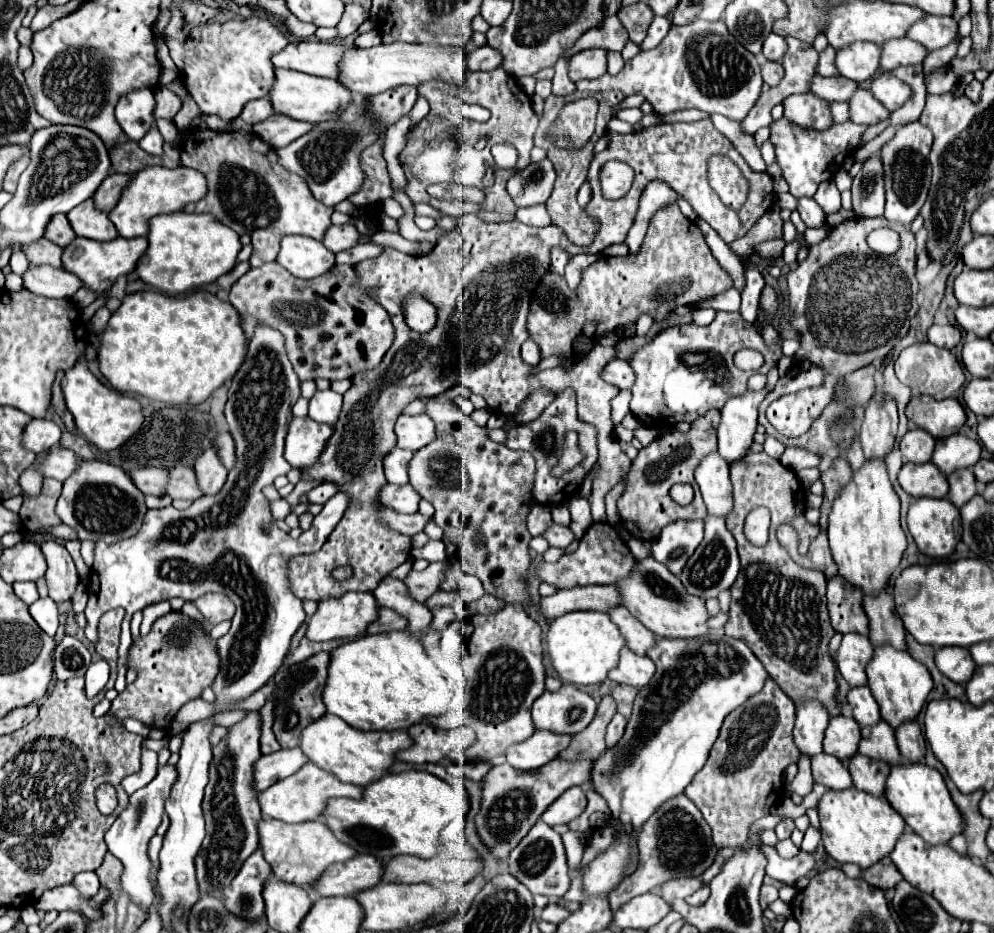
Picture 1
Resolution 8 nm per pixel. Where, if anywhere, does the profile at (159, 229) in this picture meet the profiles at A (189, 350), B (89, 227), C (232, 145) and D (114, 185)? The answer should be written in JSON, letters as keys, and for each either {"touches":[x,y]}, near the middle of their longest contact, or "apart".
{"A":{"touches":[175,294]},"B":"apart","C":{"touches":[215,218]},"D":"apart"}

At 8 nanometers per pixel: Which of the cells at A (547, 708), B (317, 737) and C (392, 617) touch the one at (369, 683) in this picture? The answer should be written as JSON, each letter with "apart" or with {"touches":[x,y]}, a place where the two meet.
{"A":"apart","B":{"touches":[363,729]},"C":{"touches":[386,631]}}

